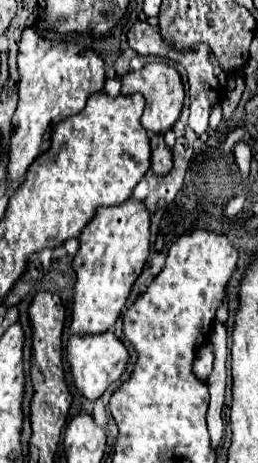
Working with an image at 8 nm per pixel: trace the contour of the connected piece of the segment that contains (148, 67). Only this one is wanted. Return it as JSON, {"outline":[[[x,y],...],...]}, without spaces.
{"outline":[[[151,61],[151,63],[145,63],[145,67],[139,69],[139,71],[125,73],[123,79],[121,79],[121,83],[123,83],[121,85],[121,93],[123,95],[141,93],[145,97],[147,105],[145,105],[145,111],[143,111],[143,117],[141,117],[141,125],[143,125],[143,129],[149,135],[165,133],[167,129],[171,129],[175,125],[175,121],[181,115],[185,93],[183,93],[181,77],[179,77],[179,73],[173,67],[169,67],[163,61]]]}

